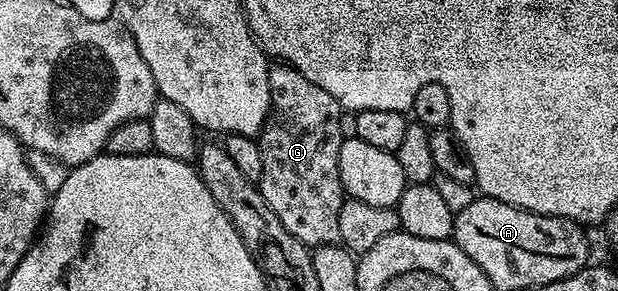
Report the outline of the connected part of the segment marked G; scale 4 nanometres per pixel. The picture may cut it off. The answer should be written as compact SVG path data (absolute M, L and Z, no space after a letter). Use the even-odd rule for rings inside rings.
M273 64L269 68L269 115L259 135L263 156L263 176L259 189L267 208L283 220L283 228L303 245L316 248L340 243L339 208L343 208L346 192L339 176L339 148L343 139L339 136L339 116L343 108L337 103L336 94L323 92L319 84L311 84L310 78L296 65Z

